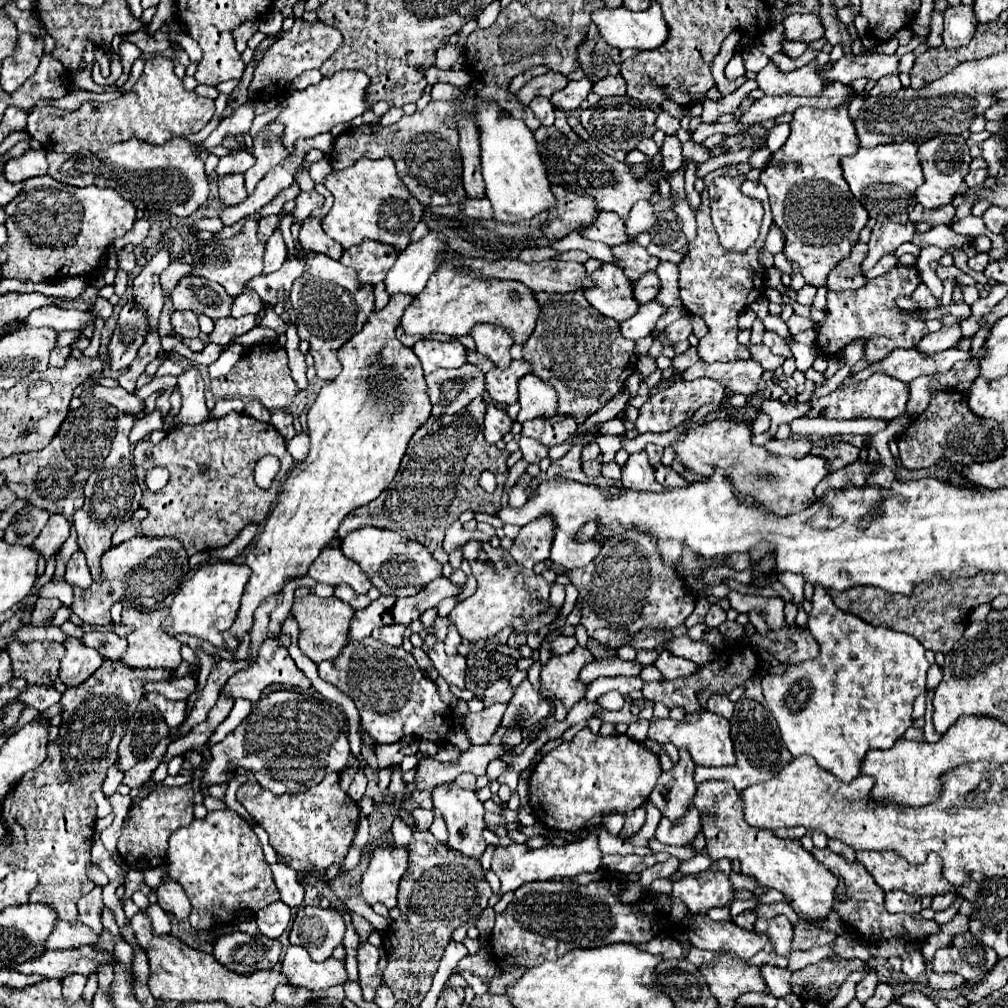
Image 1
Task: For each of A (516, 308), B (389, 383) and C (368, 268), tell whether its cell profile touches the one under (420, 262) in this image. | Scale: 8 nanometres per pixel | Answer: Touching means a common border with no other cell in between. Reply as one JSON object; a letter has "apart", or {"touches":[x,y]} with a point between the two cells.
{"A":{"touches":[427,280]},"B":{"touches":[403,294]},"C":{"touches":[392,266]}}

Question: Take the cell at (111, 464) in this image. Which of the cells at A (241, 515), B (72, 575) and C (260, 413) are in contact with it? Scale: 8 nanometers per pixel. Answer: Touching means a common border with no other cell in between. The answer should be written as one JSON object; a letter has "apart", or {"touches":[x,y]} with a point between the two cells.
{"A":{"touches":[136,477]},"B":{"touches":[86,563]},"C":"apart"}

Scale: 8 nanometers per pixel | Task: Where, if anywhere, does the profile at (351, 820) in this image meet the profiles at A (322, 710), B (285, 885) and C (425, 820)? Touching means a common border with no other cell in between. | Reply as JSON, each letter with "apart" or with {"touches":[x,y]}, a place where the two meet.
{"A":{"touches":[292,792]},"B":{"touches":[288,865]},"C":"apart"}

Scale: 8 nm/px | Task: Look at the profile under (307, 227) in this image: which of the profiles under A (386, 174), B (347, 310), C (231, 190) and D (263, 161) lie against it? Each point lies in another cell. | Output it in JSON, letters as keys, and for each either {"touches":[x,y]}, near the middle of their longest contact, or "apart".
{"A":{"touches":[328,236]},"B":{"touches":[320,253]},"C":"apart","D":"apart"}

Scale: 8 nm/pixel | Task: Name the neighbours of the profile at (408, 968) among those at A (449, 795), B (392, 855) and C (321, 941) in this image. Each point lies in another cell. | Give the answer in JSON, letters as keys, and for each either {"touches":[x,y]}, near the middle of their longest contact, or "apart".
{"A":{"touches":[461,853]},"B":{"touches":[401,876]},"C":"apart"}

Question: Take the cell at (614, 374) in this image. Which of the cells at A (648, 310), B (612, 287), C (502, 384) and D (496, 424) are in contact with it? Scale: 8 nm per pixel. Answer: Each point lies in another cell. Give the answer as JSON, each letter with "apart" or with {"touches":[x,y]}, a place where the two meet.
{"A":{"touches":[624,336]},"B":{"touches":[597,310]},"C":{"touches":[528,363]},"D":"apart"}

